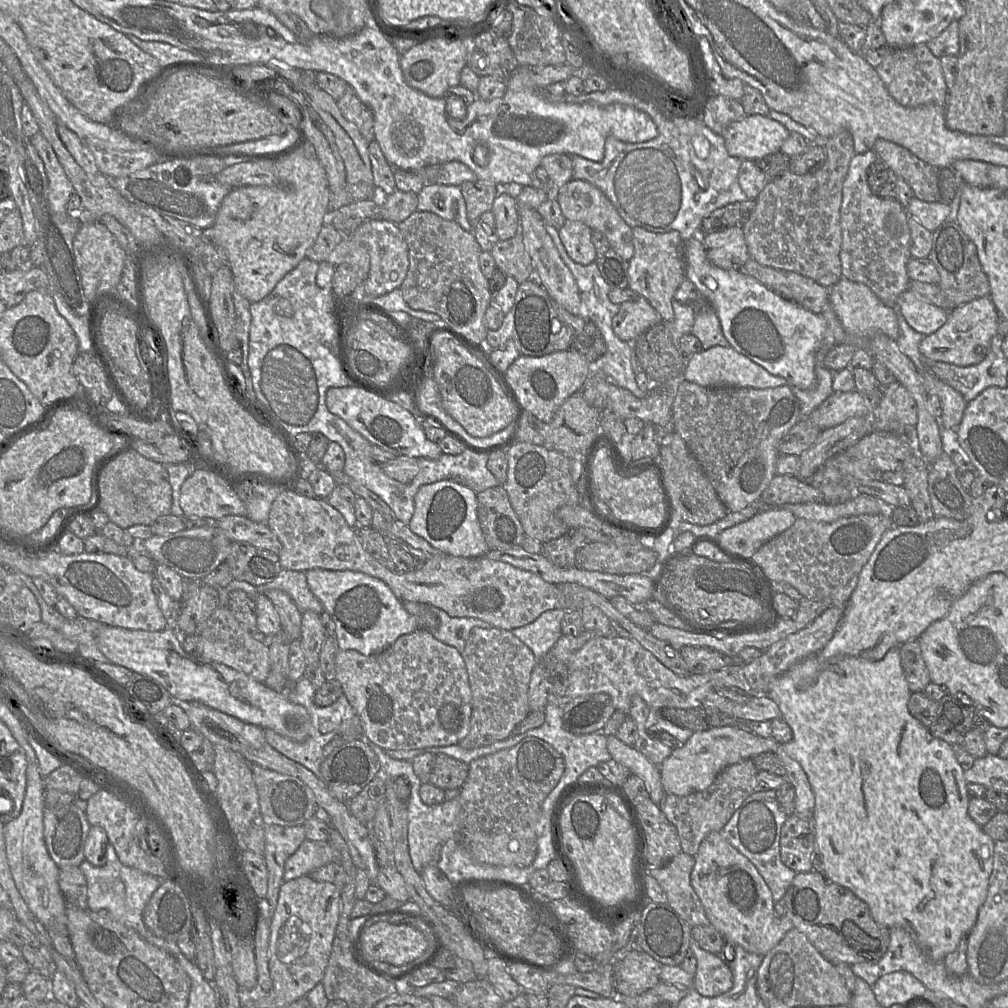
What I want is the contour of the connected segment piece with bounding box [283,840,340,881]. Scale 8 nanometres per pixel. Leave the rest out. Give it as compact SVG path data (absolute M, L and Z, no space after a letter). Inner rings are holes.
M304 840L286 860L283 880L309 875L313 870L331 862L340 863L340 854L329 842Z

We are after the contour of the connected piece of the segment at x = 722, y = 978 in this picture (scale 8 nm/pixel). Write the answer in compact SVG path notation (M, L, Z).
M693 938L689 948L697 960L694 989L705 997L716 997L728 992L733 986L733 973L729 964L721 960L717 954L700 948Z

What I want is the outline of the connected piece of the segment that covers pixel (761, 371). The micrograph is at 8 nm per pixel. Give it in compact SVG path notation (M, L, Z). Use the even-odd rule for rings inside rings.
M713 346L688 358L684 379L708 388L746 387L776 388L787 385L785 378L770 374L766 369L737 352L733 347Z

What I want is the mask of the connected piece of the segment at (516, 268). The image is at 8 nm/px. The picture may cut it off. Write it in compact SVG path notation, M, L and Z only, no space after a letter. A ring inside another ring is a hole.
M520 233L511 239L499 240L490 253L496 268L506 276L513 277L519 284L528 279L534 279L534 266Z

